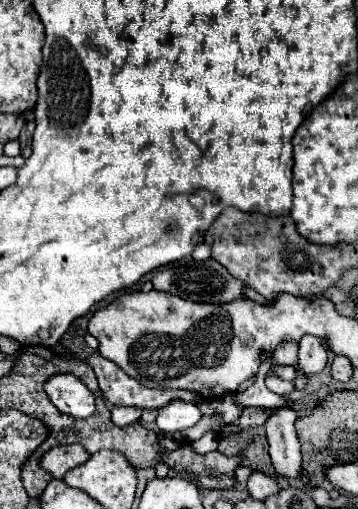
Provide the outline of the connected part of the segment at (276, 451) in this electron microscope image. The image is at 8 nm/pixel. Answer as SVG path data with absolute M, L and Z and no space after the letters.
M278 408L276 414L272 414L266 420L266 434L268 434L268 446L272 456L272 466L278 476L298 478L300 476L300 442L296 432L296 412L292 408Z

